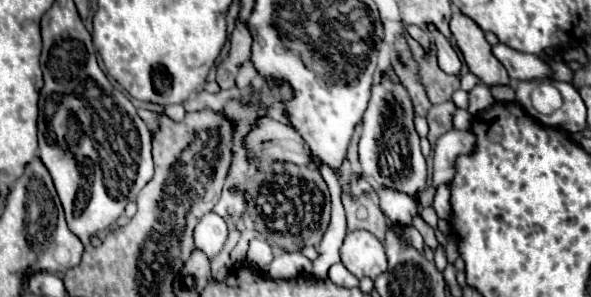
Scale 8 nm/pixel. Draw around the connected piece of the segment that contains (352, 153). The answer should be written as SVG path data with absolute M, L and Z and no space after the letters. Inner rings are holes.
M358 125L358 127L354 129L354 135L352 135L352 141L350 141L347 150L347 159L351 163L352 169L355 170L355 173L358 173L360 170L358 157L358 142L360 140L360 131L362 131L362 127Z

